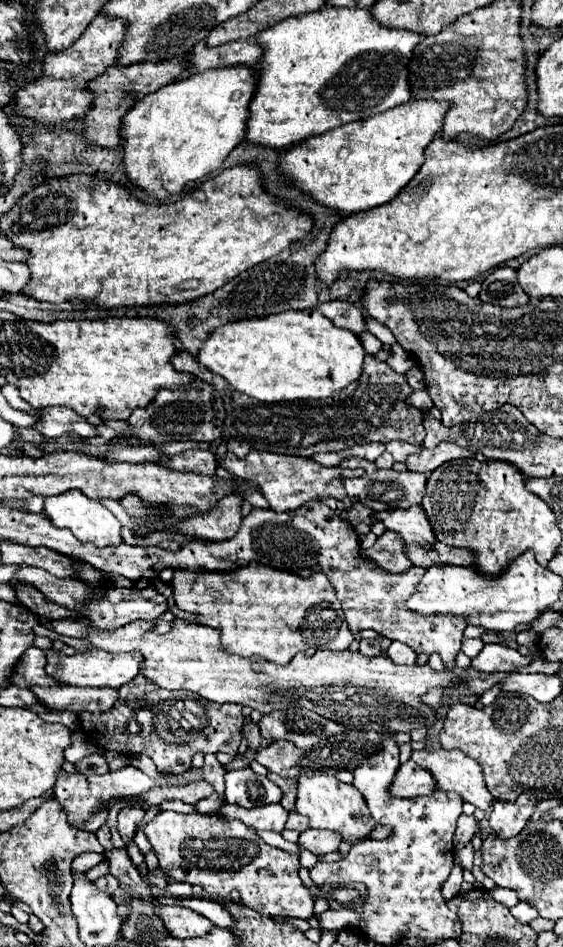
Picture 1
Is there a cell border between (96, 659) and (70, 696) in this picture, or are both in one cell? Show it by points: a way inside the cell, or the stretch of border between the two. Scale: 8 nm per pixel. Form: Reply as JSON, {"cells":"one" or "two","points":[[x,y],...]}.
{"cells":"two","points":[[63,685],[95,688],[106,686],[119,689]]}

